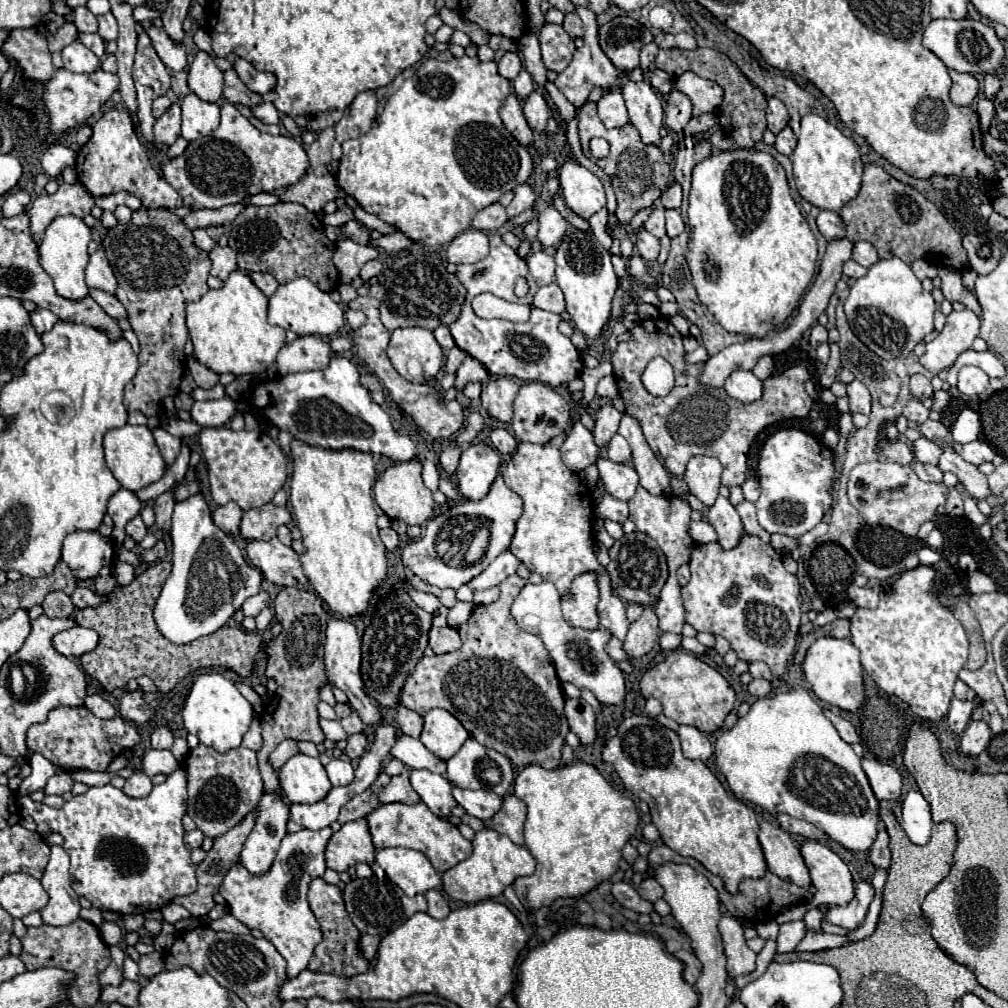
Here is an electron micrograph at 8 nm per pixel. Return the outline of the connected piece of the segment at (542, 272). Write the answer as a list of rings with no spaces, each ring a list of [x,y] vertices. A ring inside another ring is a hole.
[[[534,251],[528,257],[530,275],[536,279],[538,285],[548,285],[554,281],[554,257],[546,251]]]

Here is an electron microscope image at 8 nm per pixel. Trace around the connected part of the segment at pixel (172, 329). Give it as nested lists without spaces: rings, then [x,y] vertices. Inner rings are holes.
[[[164,207],[134,211],[130,223],[108,229],[102,245],[118,279],[116,297],[126,307],[142,349],[138,355],[140,369],[126,385],[124,405],[128,411],[142,411],[146,417],[160,415],[162,399],[176,395],[186,367],[182,351],[188,341],[186,305],[208,291],[206,279],[212,261],[206,251],[194,245],[192,231],[182,217]]]

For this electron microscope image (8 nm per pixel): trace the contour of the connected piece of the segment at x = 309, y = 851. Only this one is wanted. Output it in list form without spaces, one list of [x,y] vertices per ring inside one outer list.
[[[330,827],[320,831],[302,829],[298,833],[288,833],[282,839],[282,845],[268,873],[250,875],[240,863],[236,863],[228,871],[220,887],[220,895],[226,899],[230,913],[250,929],[260,929],[264,937],[288,961],[286,969],[288,977],[296,977],[300,971],[308,967],[312,951],[322,939],[320,925],[314,913],[310,911],[306,893],[314,875],[324,875],[326,871],[324,849],[330,837],[332,837]]]

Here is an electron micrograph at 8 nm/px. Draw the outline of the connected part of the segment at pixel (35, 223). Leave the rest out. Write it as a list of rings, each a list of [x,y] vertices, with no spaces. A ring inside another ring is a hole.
[[[60,183],[60,189],[54,195],[40,195],[26,211],[30,217],[32,239],[40,243],[52,219],[60,215],[86,217],[92,207],[94,207],[94,197],[82,185]]]

